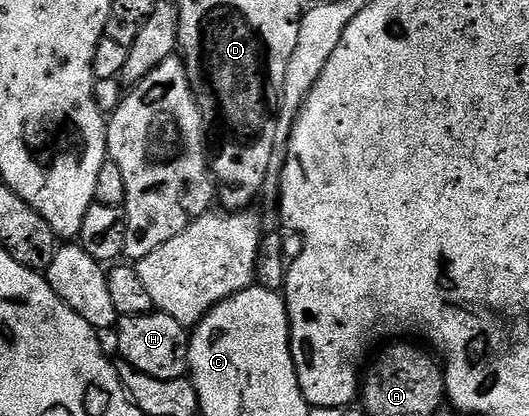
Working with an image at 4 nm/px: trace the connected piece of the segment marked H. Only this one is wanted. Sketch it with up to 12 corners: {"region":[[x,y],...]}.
{"region":[[158,312],[120,317],[119,358],[153,380],[189,367],[188,327]]}

